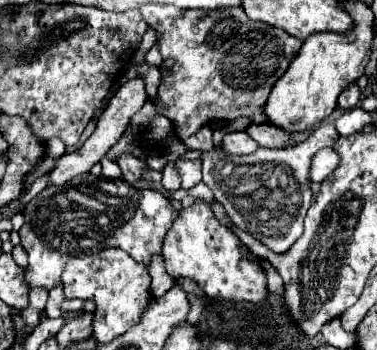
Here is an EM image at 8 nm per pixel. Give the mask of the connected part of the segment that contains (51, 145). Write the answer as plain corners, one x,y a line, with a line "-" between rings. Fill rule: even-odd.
51,138
46,141
46,155
53,159
57,159
62,156
65,152
65,144
59,138

